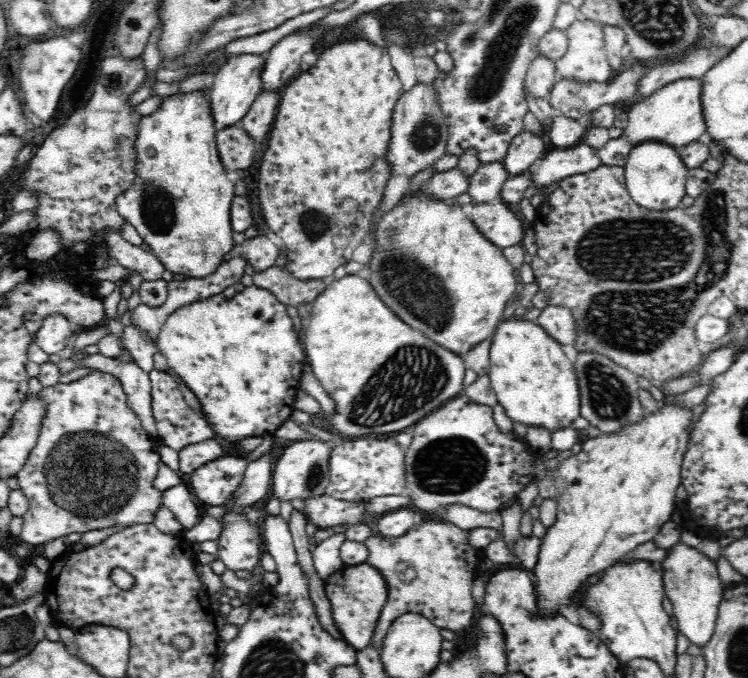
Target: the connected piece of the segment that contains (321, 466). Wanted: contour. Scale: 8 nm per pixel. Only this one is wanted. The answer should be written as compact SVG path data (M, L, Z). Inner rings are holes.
M294 441L292 445L285 446L282 450L283 454L275 465L275 470L272 475L272 494L278 502L286 504L286 502L292 502L292 500L300 500L305 502L306 500L312 500L312 498L320 498L320 496L326 495L326 488L330 484L329 473L329 452L336 446L336 443L331 444L327 442L320 443L318 441Z

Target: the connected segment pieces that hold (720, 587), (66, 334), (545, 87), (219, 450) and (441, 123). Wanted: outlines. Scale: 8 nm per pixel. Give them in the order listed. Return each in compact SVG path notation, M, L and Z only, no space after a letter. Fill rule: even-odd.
M678 540L666 550L666 556L660 562L664 575L664 593L673 605L677 628L691 644L706 646L715 631L718 607L725 587L718 575L716 561L704 552L688 546L686 542Z
M52 313L41 318L41 327L34 341L44 352L54 354L71 341L75 327L62 313Z
M540 53L528 68L524 80L524 90L537 98L543 98L556 82L556 61L550 60L545 57L545 54Z
M217 439L186 445L178 451L179 469L177 474L191 474L206 462L213 461L226 453L226 449Z
M416 83L403 96L395 106L392 116L392 140L388 146L386 154L387 164L393 168L393 176L404 174L405 176L414 177L420 171L434 165L438 160L444 159L448 155L448 119L441 106L441 95L436 85L433 83Z

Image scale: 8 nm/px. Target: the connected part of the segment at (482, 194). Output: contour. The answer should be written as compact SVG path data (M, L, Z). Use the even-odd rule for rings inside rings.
M502 161L482 163L478 171L471 176L468 193L476 203L499 200L502 186L509 177L511 175Z

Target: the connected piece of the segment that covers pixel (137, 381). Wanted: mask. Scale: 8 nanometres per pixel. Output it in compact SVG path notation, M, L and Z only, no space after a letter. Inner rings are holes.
M99 353L90 355L83 364L77 363L77 366L80 365L90 366L116 378L127 396L128 406L138 415L146 432L157 436L156 420L150 402L149 373L142 370L134 359L109 358Z

